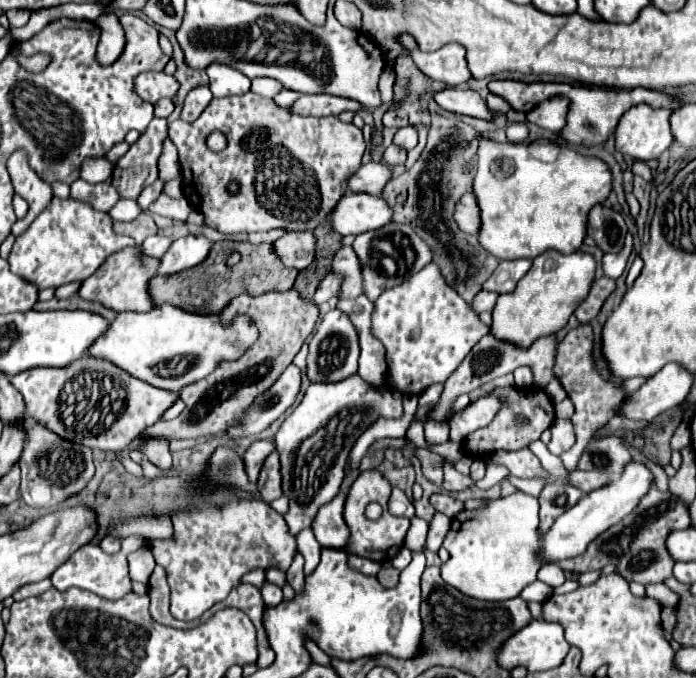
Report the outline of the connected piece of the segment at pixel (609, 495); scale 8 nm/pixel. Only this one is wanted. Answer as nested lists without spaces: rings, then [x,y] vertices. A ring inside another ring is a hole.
[[[632,460],[620,478],[582,496],[580,504],[564,512],[544,534],[538,530],[538,499],[522,492],[490,500],[482,510],[462,510],[452,518],[452,528],[444,542],[444,548],[450,552],[450,560],[440,566],[442,580],[464,592],[464,596],[472,596],[476,600],[504,602],[516,598],[536,580],[536,574],[544,564],[554,564],[586,552],[588,544],[596,536],[618,524],[638,506],[650,486],[650,470]]]

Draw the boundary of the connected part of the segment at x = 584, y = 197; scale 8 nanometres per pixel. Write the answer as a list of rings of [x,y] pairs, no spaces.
[[[482,138],[478,150],[478,172],[474,180],[474,192],[478,196],[482,228],[478,234],[480,244],[500,260],[536,258],[542,252],[556,248],[560,252],[576,252],[586,236],[588,212],[596,204],[604,204],[612,192],[612,172],[606,162],[594,156],[584,156],[572,150],[564,150],[554,164],[538,162],[530,156],[526,144],[498,144]]]

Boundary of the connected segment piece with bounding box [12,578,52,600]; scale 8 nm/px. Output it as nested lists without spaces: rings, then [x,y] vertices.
[[[46,578],[46,580],[40,580],[40,582],[34,582],[34,584],[26,584],[26,586],[18,588],[12,598],[14,598],[14,600],[24,600],[24,598],[30,598],[30,596],[38,596],[38,594],[46,592],[50,586],[52,586],[52,584],[50,584],[48,578]]]

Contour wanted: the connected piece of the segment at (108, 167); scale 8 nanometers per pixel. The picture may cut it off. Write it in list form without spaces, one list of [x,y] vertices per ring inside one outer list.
[[[92,158],[80,166],[80,178],[86,182],[106,182],[112,176],[112,164],[106,158]]]

